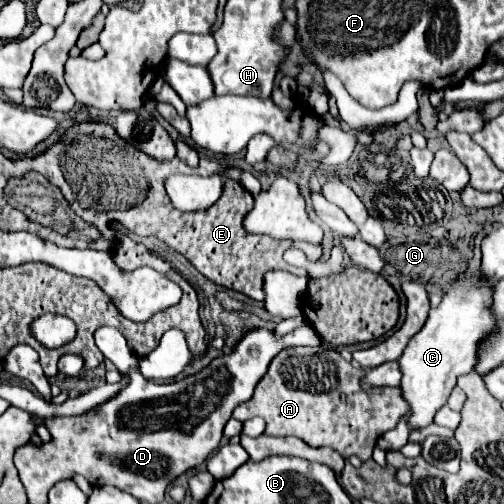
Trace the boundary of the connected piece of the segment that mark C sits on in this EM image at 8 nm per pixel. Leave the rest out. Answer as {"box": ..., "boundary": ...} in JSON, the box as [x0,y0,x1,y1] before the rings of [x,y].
{"box":[400,272,496,428],"boundary":[[[476,272],[474,276],[466,276],[464,280],[458,280],[452,284],[452,288],[444,294],[442,302],[438,308],[430,310],[430,316],[424,324],[424,328],[408,342],[402,358],[400,358],[400,368],[404,372],[402,376],[402,396],[410,406],[408,412],[408,424],[410,428],[424,428],[434,422],[434,414],[438,408],[442,408],[456,386],[456,378],[462,374],[470,374],[478,362],[478,344],[492,336],[496,330],[496,318],[492,314],[492,292],[494,292],[494,282],[484,278],[482,272]]]}

